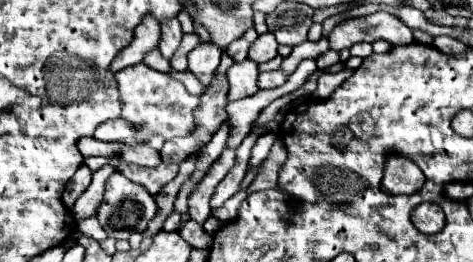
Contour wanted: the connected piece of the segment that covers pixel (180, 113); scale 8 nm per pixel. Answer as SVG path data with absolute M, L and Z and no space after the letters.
M140 62L138 66L128 66L126 70L120 70L116 74L116 84L122 102L120 118L138 126L138 134L134 136L136 142L144 144L156 134L160 134L164 140L172 140L178 136L186 136L194 130L194 110L200 104L200 100L172 76L150 70Z

